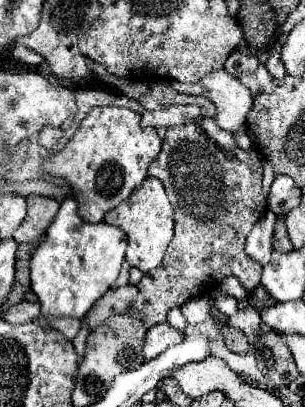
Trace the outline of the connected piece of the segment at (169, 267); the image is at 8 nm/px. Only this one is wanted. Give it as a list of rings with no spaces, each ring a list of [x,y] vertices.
[[[195,123],[175,125],[167,129],[167,135],[163,139],[163,149],[157,155],[157,159],[149,165],[147,171],[149,177],[155,177],[163,183],[167,197],[171,205],[175,207],[175,237],[171,245],[167,247],[165,259],[159,265],[159,269],[147,273],[139,285],[127,285],[115,291],[107,291],[85,315],[85,323],[89,331],[97,329],[103,321],[107,321],[111,315],[135,315],[143,321],[143,325],[149,329],[157,323],[163,323],[167,319],[167,311],[173,307],[181,307],[191,297],[199,297],[201,289],[207,289],[207,283],[217,285],[223,277],[237,277],[247,293],[251,293],[259,281],[261,281],[261,265],[245,255],[245,237],[249,235],[251,227],[265,215],[267,203],[261,189],[263,171],[255,169],[247,161],[237,159],[231,153],[225,153],[223,149],[213,151],[213,141],[199,129]]]

